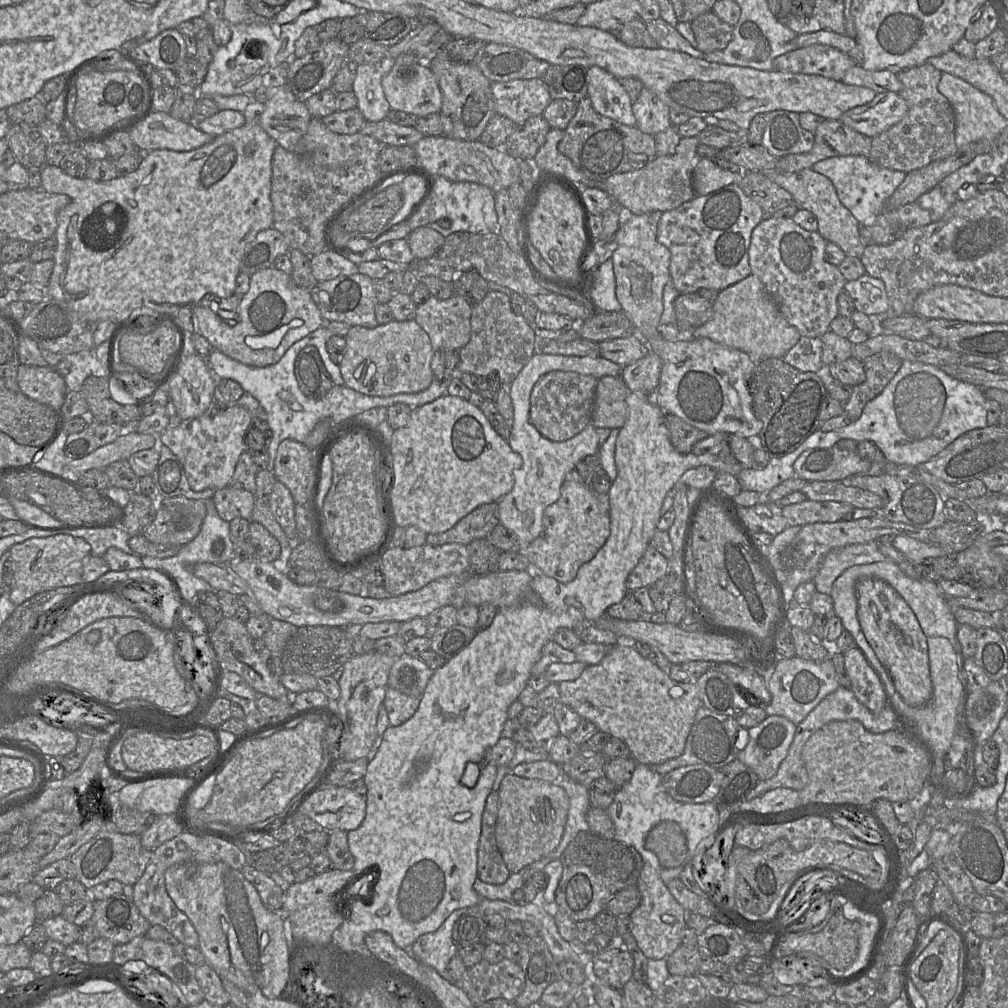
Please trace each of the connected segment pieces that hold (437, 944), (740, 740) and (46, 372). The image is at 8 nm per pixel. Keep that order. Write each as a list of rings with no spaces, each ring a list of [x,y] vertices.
[[[465,909],[453,911],[436,931],[421,935],[410,947],[410,953],[420,963],[434,968],[450,983],[454,982],[447,971],[447,964],[459,949],[453,942],[452,930],[455,922],[464,913]]]
[[[702,705],[696,712],[683,753],[677,758],[649,767],[661,776],[677,768],[692,765],[707,766],[719,770],[737,759],[739,752],[747,746],[748,741],[748,729],[740,727],[737,719],[717,714]]]
[[[20,364],[17,381],[21,391],[27,397],[50,406],[60,415],[67,394],[62,375],[49,366]]]

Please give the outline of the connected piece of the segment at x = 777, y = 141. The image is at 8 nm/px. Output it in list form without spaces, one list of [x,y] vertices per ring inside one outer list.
[[[777,110],[766,114],[762,145],[774,157],[809,152],[814,141],[814,133],[801,127],[798,113]]]

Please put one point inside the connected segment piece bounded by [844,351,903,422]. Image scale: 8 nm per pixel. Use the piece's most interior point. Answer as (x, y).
(880, 368)

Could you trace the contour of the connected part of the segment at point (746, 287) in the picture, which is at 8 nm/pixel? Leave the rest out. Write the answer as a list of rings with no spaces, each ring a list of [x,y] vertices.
[[[751,273],[745,279],[723,289],[713,304],[712,318],[691,331],[691,338],[709,338],[747,353],[754,360],[784,358],[801,335],[779,311],[763,282]]]

